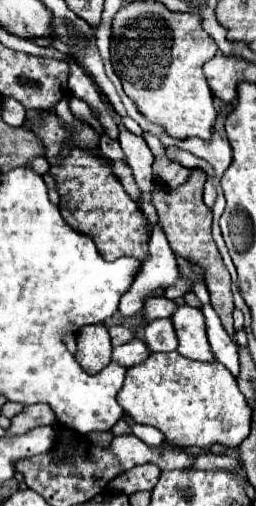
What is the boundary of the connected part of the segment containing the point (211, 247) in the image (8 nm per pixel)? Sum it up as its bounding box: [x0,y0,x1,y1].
[152,169,236,343]

